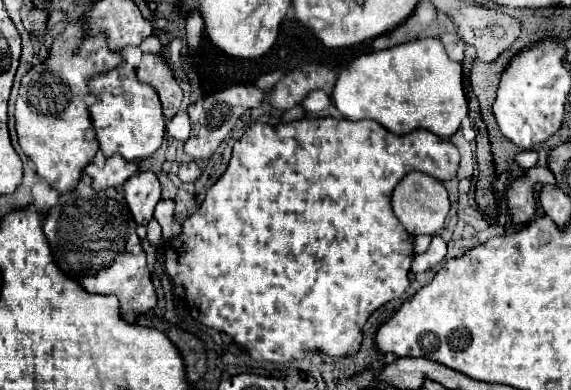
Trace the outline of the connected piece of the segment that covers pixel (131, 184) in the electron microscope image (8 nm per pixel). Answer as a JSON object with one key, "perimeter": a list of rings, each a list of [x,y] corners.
{"perimeter":[[[136,172],[124,184],[126,204],[136,220],[136,224],[146,226],[152,220],[154,206],[160,200],[160,182],[154,172]]]}

